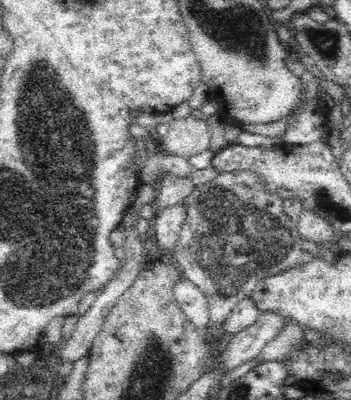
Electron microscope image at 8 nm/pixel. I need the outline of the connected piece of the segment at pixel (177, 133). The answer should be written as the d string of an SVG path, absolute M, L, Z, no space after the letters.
M191 114L175 119L169 124L169 131L160 137L163 154L179 155L187 160L209 148L209 129L206 121L200 121Z

